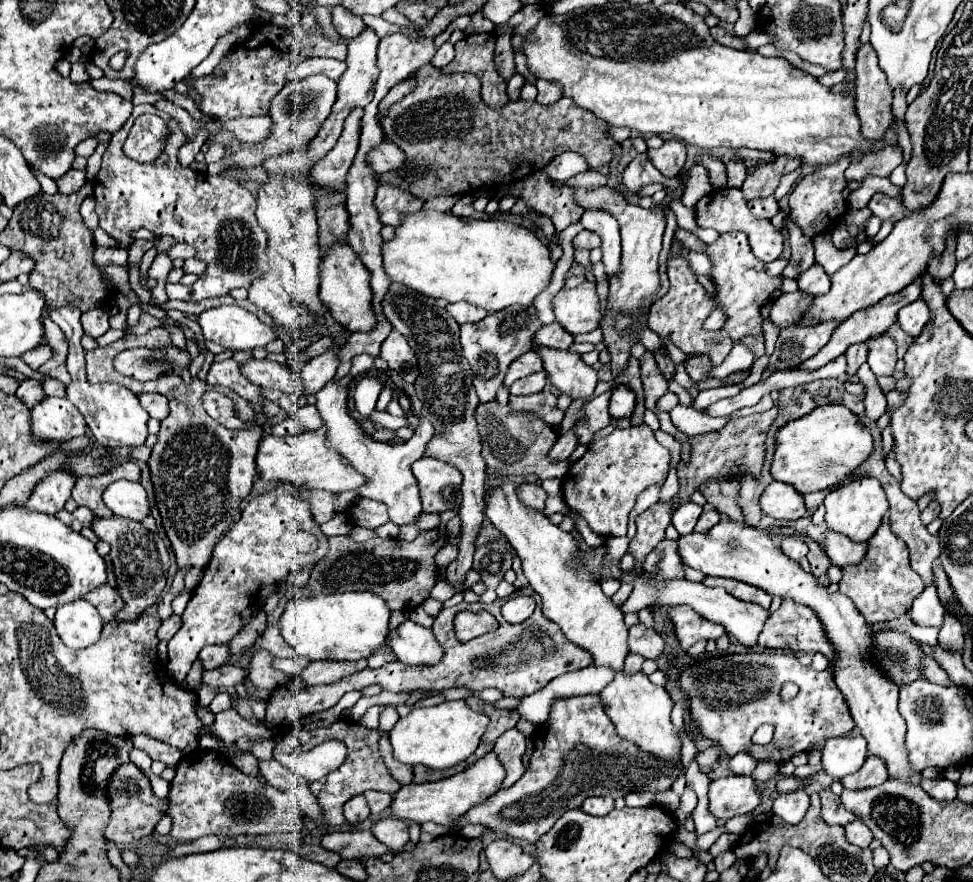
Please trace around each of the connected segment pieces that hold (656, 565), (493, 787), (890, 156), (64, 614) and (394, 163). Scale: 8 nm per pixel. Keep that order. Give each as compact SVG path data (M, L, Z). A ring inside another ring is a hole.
M662 540L642 562L646 572L656 574L658 578L684 578L684 564L676 550L676 540Z
M488 752L486 756L476 760L472 766L468 766L466 770L462 770L450 778L442 778L442 780L428 782L428 784L402 786L392 798L392 804L390 804L392 816L410 820L416 824L432 820L436 824L448 826L450 832L456 832L456 828L452 828L452 820L466 814L472 806L482 804L492 794L496 794L500 790L498 784L502 784L504 774L506 774L506 770L502 768L502 764L498 764L498 756L494 756L494 752Z
M884 148L882 152L868 152L862 158L850 158L850 166L844 172L846 182L862 182L866 176L890 176L890 172L902 162L900 148Z
M76 600L56 610L54 626L68 648L80 650L98 642L98 636L102 636L104 620L98 616L98 610L90 602Z
M384 140L378 148L370 152L370 166L380 174L398 170L404 162L406 154L396 144L390 144L390 140Z

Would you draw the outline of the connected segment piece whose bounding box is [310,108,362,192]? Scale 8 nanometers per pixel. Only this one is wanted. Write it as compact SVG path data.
M356 108L344 122L342 136L336 146L310 170L310 182L316 188L330 192L346 192L346 174L354 162L358 148L358 128L360 128L362 108Z

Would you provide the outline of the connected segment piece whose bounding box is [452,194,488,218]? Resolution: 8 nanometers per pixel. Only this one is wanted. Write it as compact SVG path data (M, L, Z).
M466 194L466 196L462 196L462 200L458 200L458 204L452 208L452 212L454 214L458 214L458 216L472 216L472 218L488 218L488 214L486 212L476 212L474 208L472 208L472 196L470 194Z

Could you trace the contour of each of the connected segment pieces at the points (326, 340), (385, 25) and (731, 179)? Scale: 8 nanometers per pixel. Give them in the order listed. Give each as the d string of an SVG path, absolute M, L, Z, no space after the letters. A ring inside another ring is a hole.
M322 336L320 340L316 340L314 344L310 344L310 346L302 352L302 360L306 362L306 360L310 360L310 358L314 358L314 356L320 356L322 352L330 350L332 344L334 344L334 338L330 338L330 336Z
M362 16L362 20L364 20L364 24L366 24L368 28L372 28L380 38L386 36L386 34L394 34L394 32L406 32L406 34L410 34L410 36L414 36L414 38L420 36L420 34L416 34L414 30L400 28L400 26L394 26L394 24L390 24L390 22L386 22L382 16Z
M730 160L726 164L726 172L728 172L728 186L730 188L742 188L742 182L746 178L746 166L740 160Z

